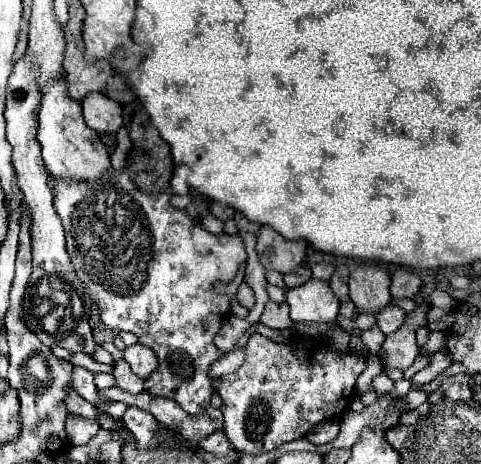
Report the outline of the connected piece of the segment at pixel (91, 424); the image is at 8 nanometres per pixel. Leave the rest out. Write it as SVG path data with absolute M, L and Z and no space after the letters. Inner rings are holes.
M70 413L66 419L66 431L72 445L86 445L100 431L100 425L96 421L80 419L80 415Z

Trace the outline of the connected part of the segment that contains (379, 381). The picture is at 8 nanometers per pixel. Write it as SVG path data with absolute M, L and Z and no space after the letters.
M382 373L382 375L374 377L372 385L374 385L374 391L376 391L378 395L384 395L384 393L388 393L388 391L394 387L394 381L392 381L386 373Z

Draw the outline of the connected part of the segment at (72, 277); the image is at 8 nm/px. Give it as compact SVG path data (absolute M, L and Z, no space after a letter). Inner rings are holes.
M28 53L14 65L8 79L6 95L6 139L12 145L12 163L18 175L18 185L24 191L24 203L32 211L32 275L24 293L24 315L26 327L36 333L44 345L54 345L54 356L69 359L76 351L94 353L96 341L92 337L88 319L92 301L84 297L82 283L70 263L64 243L64 227L54 211L54 191L48 187L48 175L42 161L42 147L38 143L38 107L40 91L36 91L36 67L28 63Z

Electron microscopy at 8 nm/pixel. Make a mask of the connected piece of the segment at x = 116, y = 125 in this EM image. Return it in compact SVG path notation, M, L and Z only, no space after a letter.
M88 93L82 99L82 111L86 125L98 133L112 133L118 131L122 125L122 107L114 99L100 95L100 93Z

